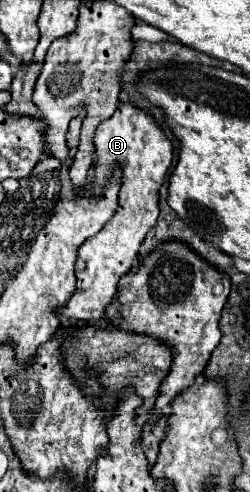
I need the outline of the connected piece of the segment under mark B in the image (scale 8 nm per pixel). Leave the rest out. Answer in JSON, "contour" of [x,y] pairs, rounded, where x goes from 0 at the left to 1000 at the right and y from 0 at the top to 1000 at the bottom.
{"contour":[[[480,211],[448,240],[416,244],[400,260],[384,260],[376,297],[384,325],[360,341],[368,398],[400,398],[448,350],[480,346],[480,411],[424,459],[312,504],[304,593],[256,622],[224,626],[240,650],[304,650],[344,659],[400,654],[416,630],[472,602],[480,565],[552,537],[560,500],[592,467],[616,463],[632,451],[632,386],[688,329],[688,289],[664,280],[664,272],[592,228],[568,228],[528,211]]]}

